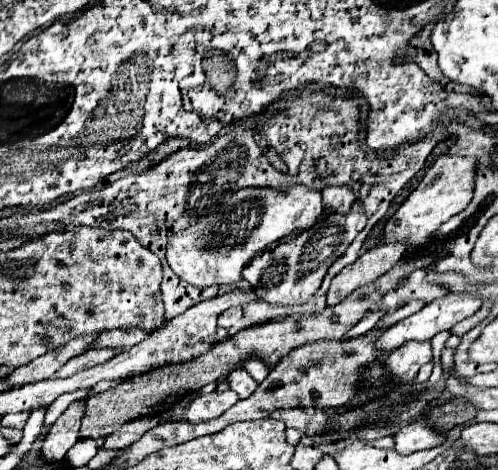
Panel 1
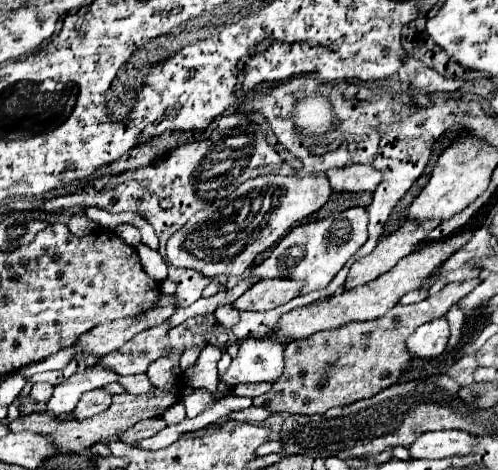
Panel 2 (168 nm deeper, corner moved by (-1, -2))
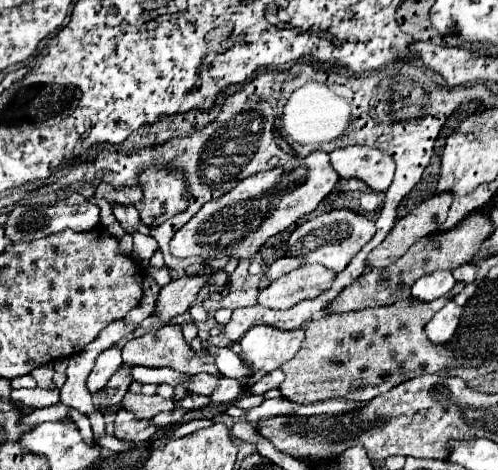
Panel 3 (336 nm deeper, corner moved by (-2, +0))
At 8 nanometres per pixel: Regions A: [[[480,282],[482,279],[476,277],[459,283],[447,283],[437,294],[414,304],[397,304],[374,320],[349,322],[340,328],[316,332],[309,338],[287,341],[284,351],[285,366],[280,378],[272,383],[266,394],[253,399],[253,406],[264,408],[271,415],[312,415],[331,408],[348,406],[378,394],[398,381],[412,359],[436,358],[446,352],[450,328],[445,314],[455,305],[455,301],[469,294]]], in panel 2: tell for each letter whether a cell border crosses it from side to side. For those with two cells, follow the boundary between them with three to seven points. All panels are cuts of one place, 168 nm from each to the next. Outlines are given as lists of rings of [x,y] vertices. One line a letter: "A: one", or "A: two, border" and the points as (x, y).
A: two, border (444, 317), (425, 321), (404, 341), (404, 350), (411, 359)

